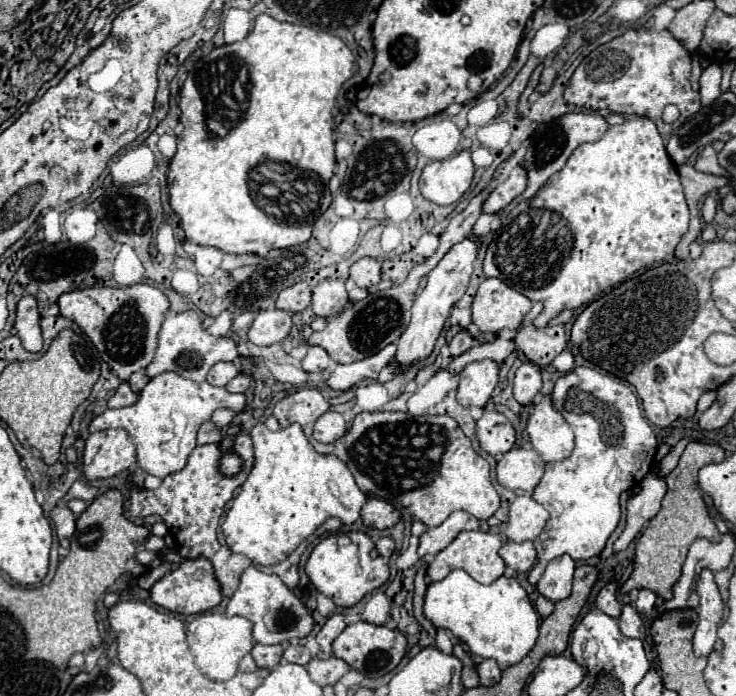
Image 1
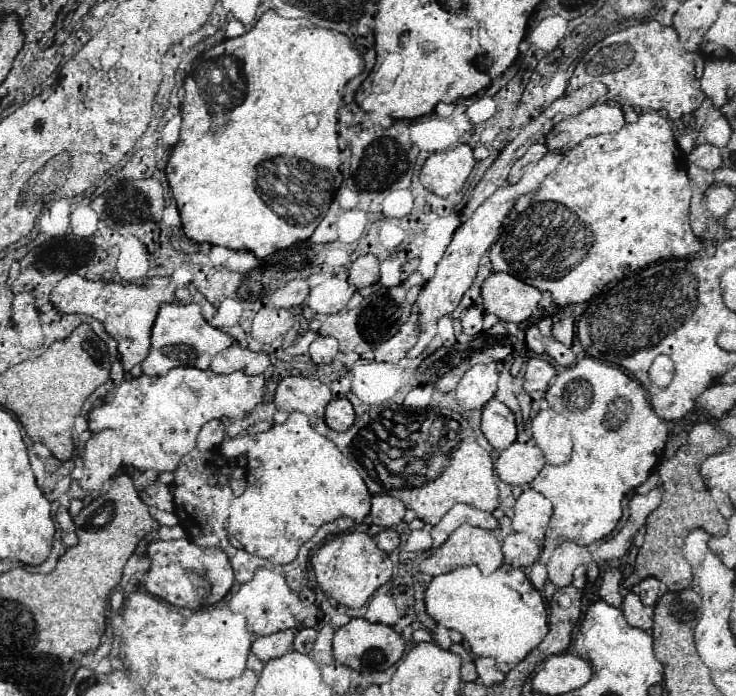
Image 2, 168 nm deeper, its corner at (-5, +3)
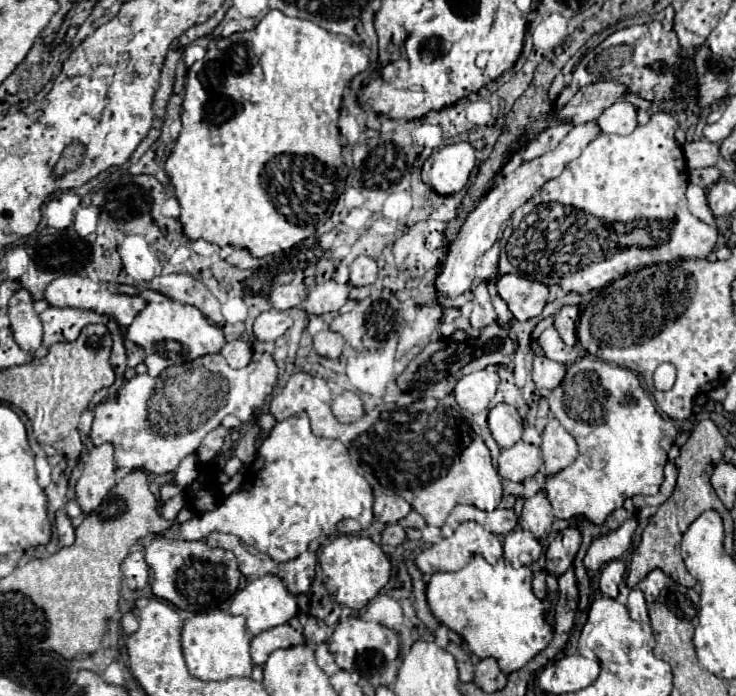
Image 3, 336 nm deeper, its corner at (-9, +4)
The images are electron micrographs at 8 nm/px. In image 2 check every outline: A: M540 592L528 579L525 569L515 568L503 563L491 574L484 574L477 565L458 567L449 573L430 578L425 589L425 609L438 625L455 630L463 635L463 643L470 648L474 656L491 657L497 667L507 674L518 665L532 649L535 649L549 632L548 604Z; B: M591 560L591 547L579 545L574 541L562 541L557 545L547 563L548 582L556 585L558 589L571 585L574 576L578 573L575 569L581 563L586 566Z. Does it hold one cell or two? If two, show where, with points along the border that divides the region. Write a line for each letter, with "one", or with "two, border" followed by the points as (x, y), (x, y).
A: one
B: one

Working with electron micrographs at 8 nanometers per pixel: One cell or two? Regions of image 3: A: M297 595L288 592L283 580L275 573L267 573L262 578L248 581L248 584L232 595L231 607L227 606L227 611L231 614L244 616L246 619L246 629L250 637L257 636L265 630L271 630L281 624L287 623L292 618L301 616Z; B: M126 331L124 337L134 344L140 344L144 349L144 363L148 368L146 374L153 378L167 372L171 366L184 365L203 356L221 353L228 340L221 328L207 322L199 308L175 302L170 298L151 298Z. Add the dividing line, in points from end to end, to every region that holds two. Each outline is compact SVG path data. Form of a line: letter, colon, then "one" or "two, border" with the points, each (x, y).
A: one
B: one

